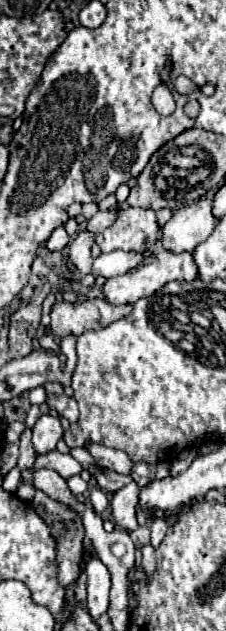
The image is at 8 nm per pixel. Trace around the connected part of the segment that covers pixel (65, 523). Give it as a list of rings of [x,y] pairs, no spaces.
[[[36,491],[30,503],[34,511],[48,523],[52,539],[56,541],[58,583],[68,589],[78,581],[80,559],[84,549],[84,527],[78,511],[58,503],[44,491]]]

